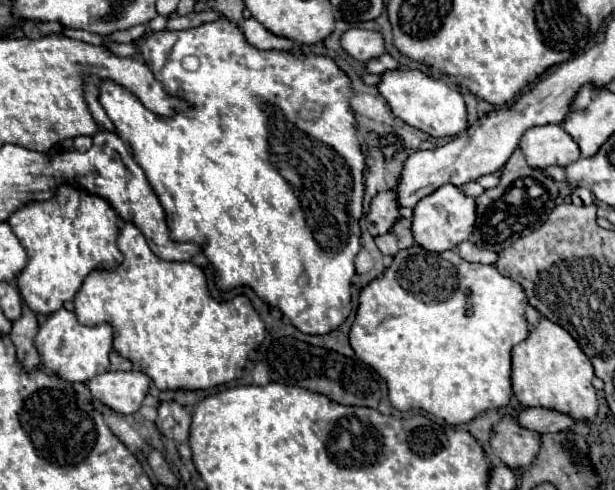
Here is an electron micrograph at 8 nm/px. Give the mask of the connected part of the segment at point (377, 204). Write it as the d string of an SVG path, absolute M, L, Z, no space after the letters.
M384 191L374 195L370 201L370 209L366 213L368 231L376 237L392 229L392 225L398 221L398 203L396 203L396 191Z

